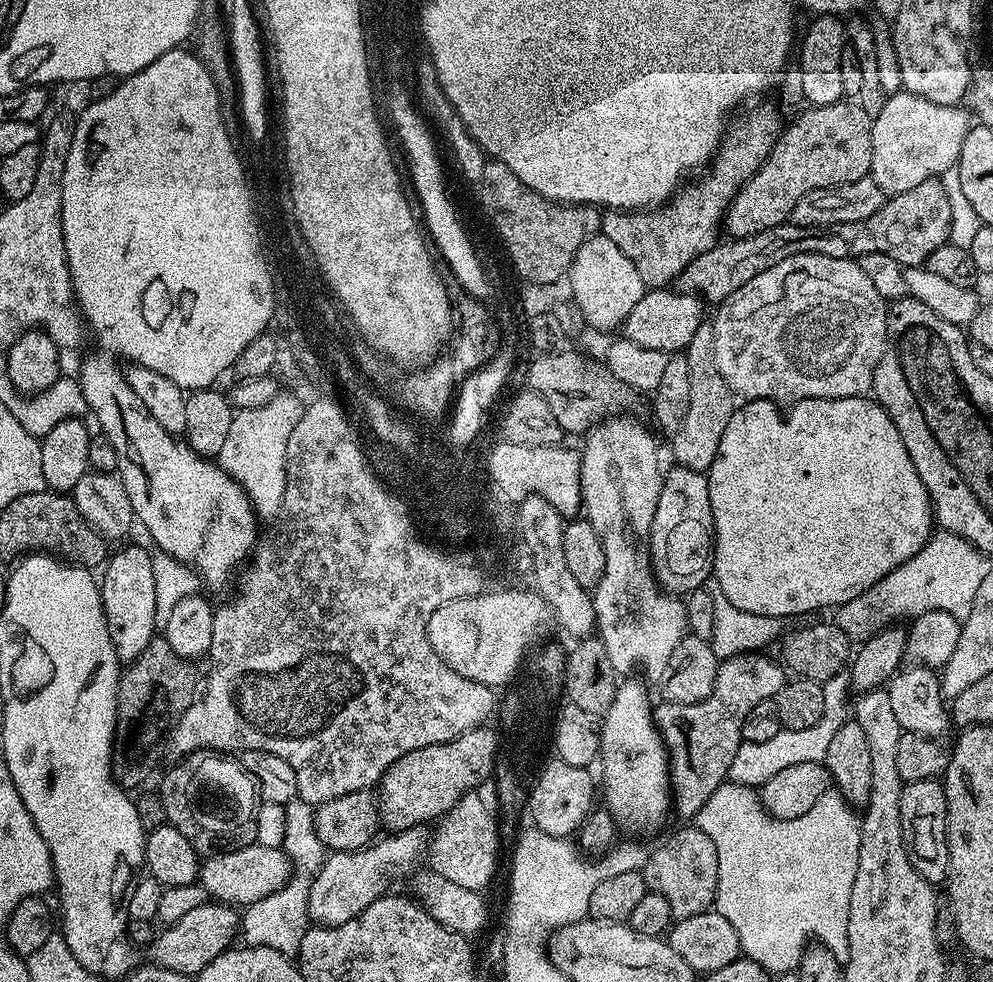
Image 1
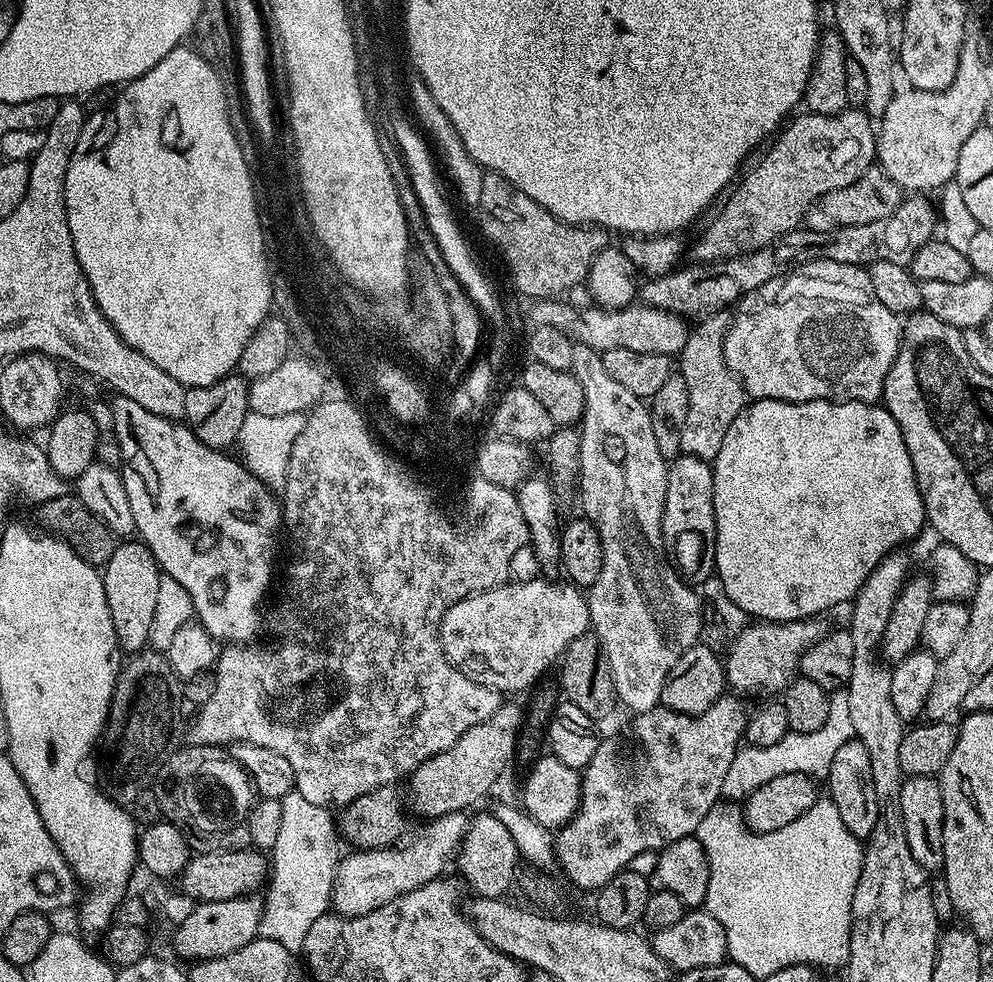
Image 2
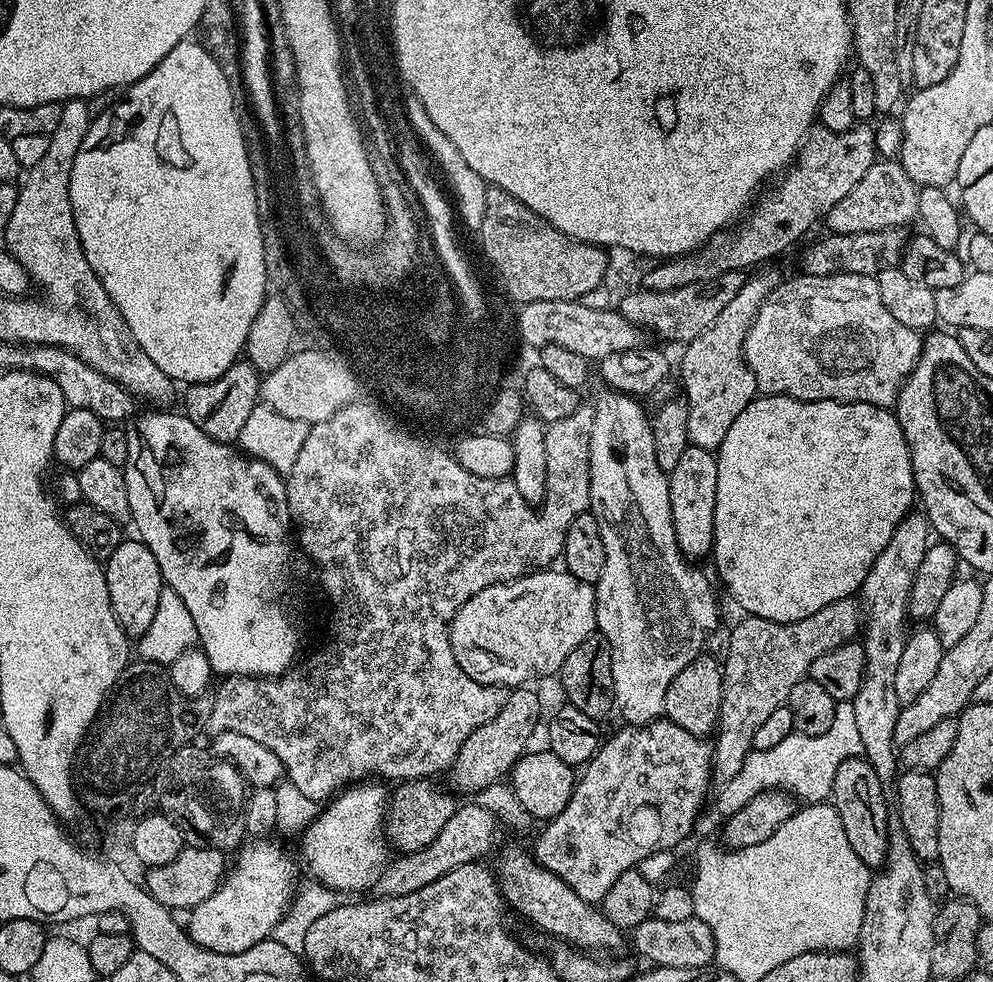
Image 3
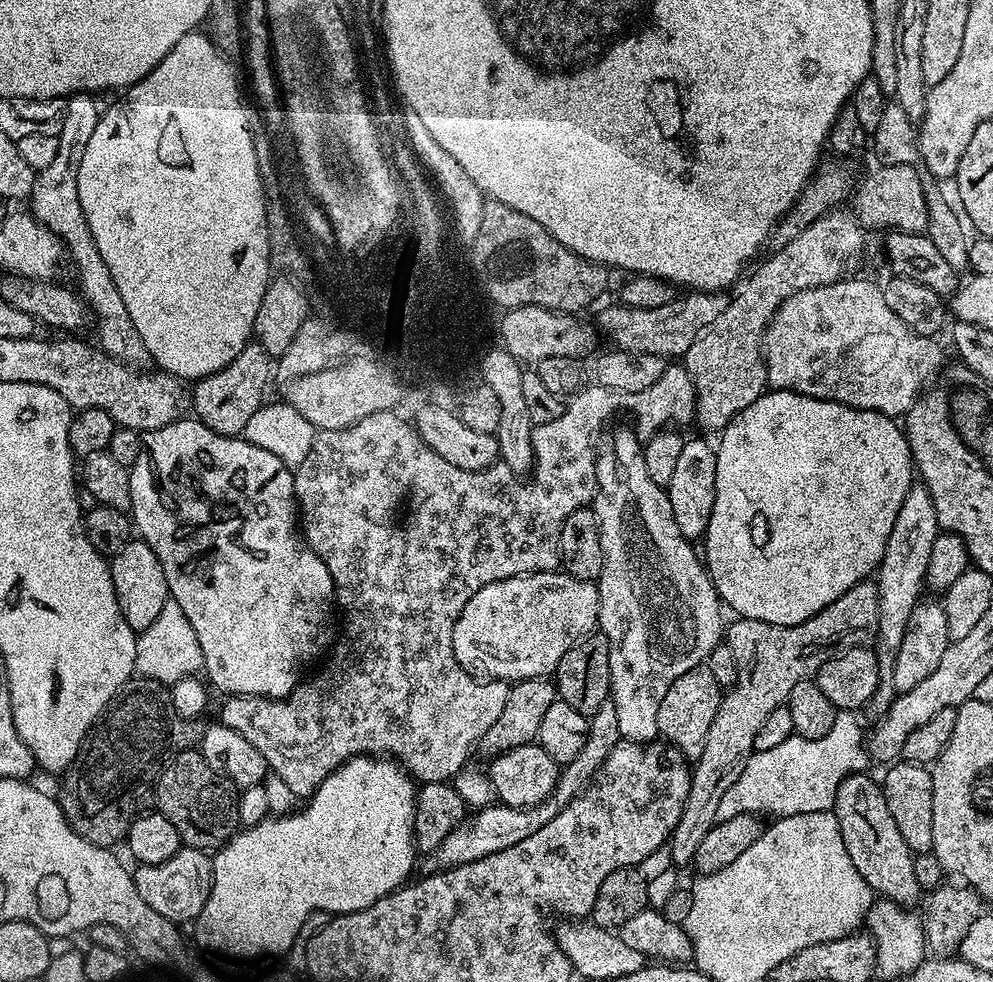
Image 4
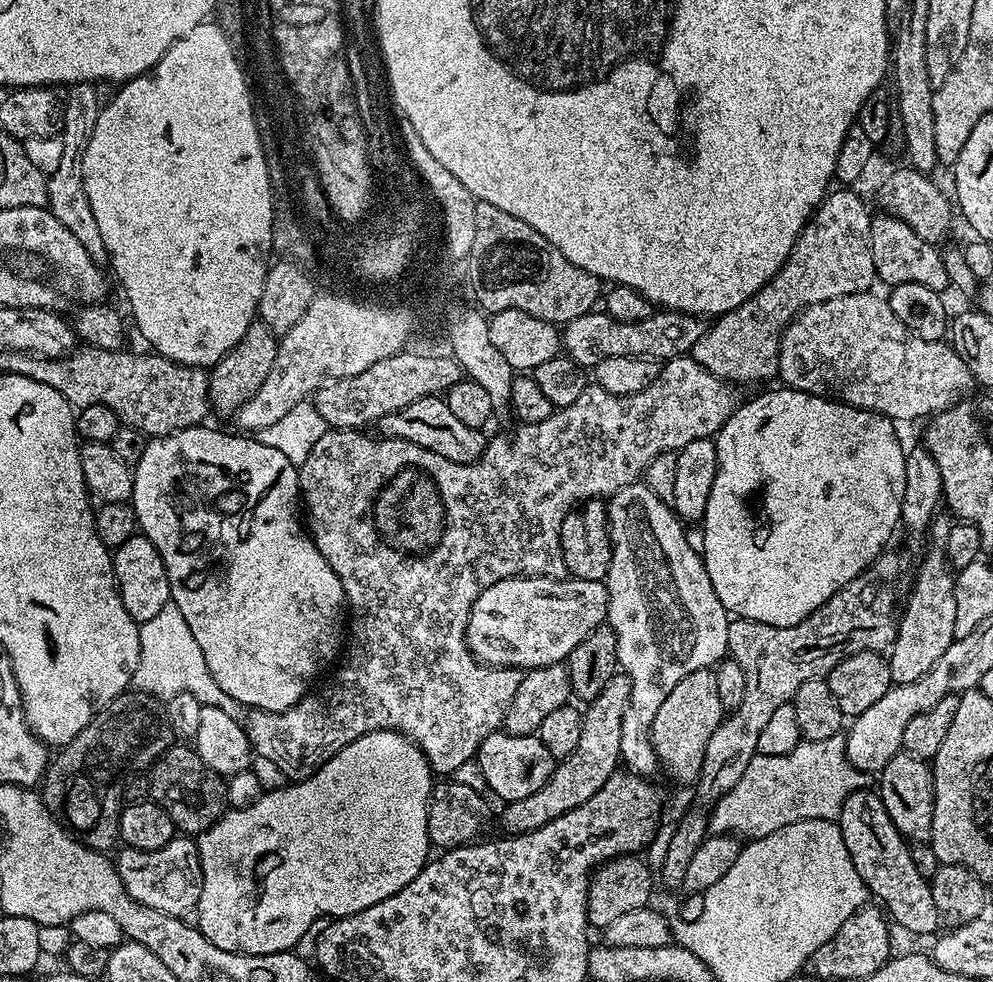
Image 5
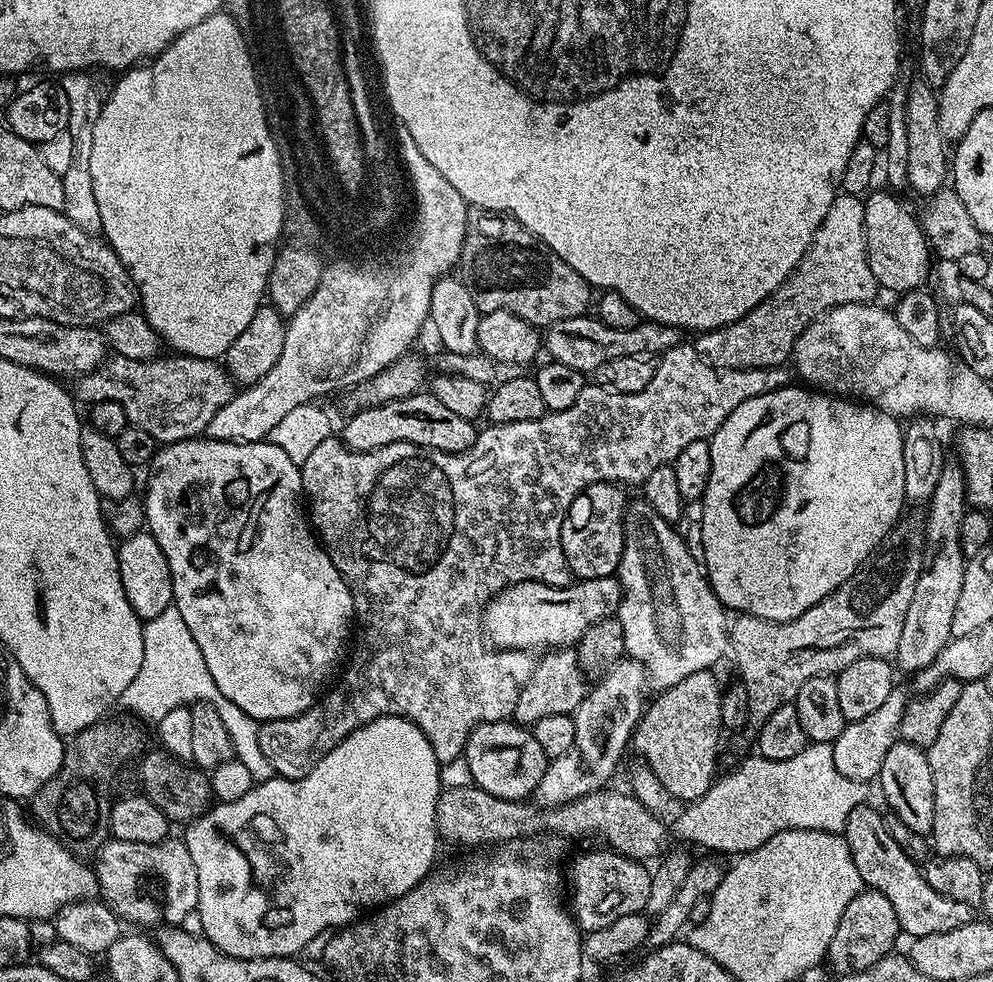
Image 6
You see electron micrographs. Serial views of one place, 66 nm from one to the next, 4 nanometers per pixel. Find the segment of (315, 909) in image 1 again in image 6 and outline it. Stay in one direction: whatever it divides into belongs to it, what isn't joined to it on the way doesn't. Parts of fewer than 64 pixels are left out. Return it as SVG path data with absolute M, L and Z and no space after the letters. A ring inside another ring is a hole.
M631 658L619 660L599 682L589 687L572 716L576 747L551 761L546 774L542 774L542 782L538 782L534 793L539 807L559 808L561 804L609 787L608 779L615 774L624 751L629 751L632 733L644 717L644 695L649 692L648 672Z

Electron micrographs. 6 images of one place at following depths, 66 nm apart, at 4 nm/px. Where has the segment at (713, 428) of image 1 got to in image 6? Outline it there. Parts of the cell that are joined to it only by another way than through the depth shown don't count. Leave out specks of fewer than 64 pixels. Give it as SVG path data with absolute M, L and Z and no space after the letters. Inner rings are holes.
M837 195L830 214L816 232L802 262L772 296L754 306L750 314L725 328L695 337L696 353L710 366L729 368L779 368L789 363L796 339L823 312L843 304L866 304L877 299L878 285L870 270L866 250L866 214L859 196Z

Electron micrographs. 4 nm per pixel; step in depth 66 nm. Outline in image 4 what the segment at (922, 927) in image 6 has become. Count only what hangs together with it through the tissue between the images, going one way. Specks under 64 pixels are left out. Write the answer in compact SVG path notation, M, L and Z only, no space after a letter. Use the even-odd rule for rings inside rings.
M868 774L848 776L838 786L834 811L838 830L842 830L842 842L846 842L846 854L850 854L850 862L866 878L873 893L895 904L912 906L922 895L918 878L914 878L914 853L906 846L902 834L898 834L894 818L890 818L883 787Z

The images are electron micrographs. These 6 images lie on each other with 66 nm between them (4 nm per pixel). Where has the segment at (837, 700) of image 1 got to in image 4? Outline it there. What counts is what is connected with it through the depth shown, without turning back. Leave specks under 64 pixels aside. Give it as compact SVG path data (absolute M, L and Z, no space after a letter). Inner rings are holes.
M837 711L830 734L822 734L822 738L811 740L793 734L779 746L753 752L746 762L744 776L722 798L720 820L740 814L759 813L764 818L779 818L833 811L840 783L848 776L863 773L870 764L866 732L860 729L856 717L855 711Z

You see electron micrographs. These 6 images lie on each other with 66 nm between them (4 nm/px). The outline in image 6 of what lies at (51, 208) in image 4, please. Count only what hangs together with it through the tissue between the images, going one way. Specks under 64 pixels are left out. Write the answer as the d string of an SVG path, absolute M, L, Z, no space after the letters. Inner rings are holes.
M87 71L66 72L59 77L59 86L70 102L70 118L68 119L68 133L74 142L74 158L66 169L66 174L60 177L62 194L64 195L65 216L74 222L84 232L92 236L100 236L102 214L98 214L98 202L94 202L94 182L90 182L90 146L94 146L94 126L98 122L98 114L102 103L101 85L94 82L94 78Z

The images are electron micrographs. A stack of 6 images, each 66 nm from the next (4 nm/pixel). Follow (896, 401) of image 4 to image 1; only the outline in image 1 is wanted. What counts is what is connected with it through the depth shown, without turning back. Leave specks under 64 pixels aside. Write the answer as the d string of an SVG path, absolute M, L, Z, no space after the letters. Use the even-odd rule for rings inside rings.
M794 254L786 258L786 262L778 262L778 266L770 266L770 270L762 270L758 278L750 278L746 286L734 290L730 298L721 300L715 309L716 317L710 320L714 334L714 362L718 366L718 374L731 386L737 397L749 400L770 400L777 406L791 406L800 400L826 398L850 398L851 396L868 396L872 391L874 370L882 358L888 345L889 305L881 294L874 288L874 283L865 276L855 259L830 258L826 254Z

